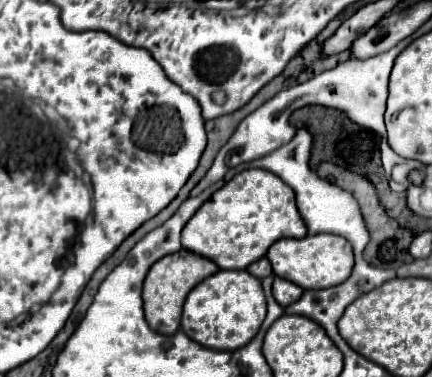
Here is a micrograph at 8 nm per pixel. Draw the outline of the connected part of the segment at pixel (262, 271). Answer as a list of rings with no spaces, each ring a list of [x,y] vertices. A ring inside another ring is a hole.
[[[262,257],[262,259],[256,261],[256,263],[252,263],[252,265],[248,267],[248,271],[250,271],[250,275],[254,275],[254,277],[258,277],[258,279],[264,279],[264,277],[272,275],[272,267],[270,267],[270,261],[268,261],[266,257]]]

